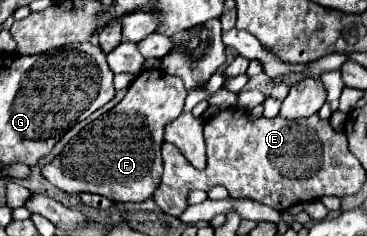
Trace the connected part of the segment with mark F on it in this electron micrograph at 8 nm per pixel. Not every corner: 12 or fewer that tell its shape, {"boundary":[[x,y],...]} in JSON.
{"boundary":[[143,71],[41,169],[65,193],[145,201],[185,85]]}

